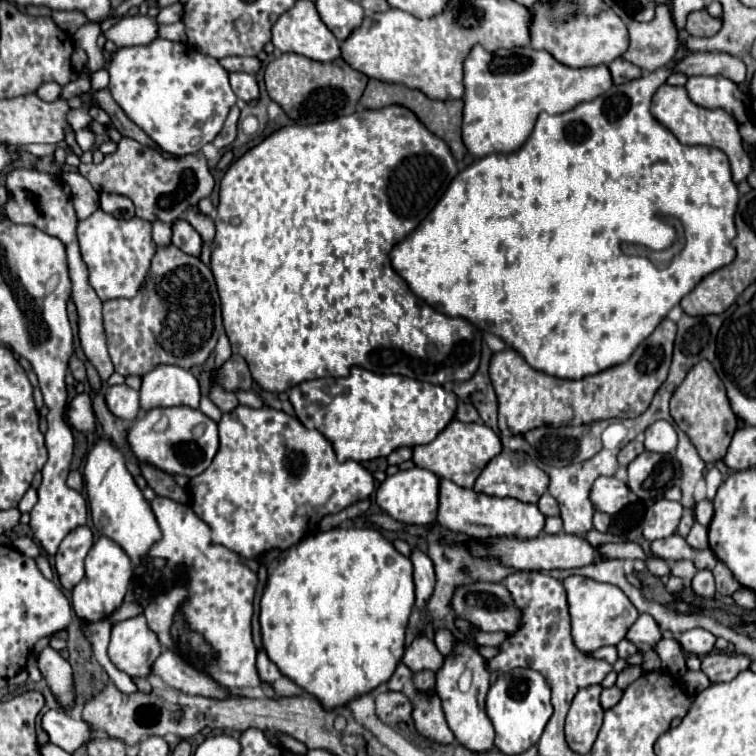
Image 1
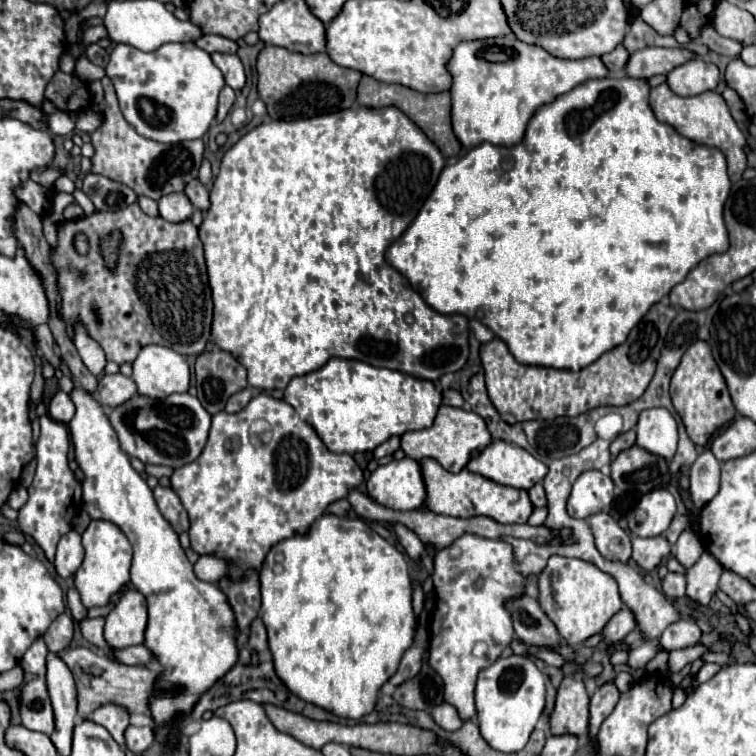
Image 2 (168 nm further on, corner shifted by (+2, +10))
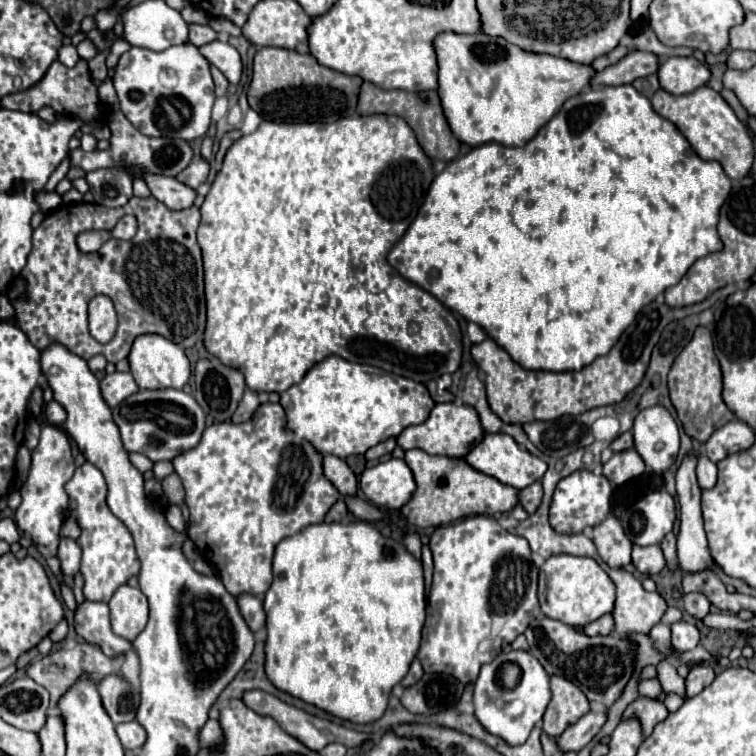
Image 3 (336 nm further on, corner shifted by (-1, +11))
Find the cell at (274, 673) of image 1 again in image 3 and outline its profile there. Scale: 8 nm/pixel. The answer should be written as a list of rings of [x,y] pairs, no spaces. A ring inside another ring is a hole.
[[[242,594],[242,596],[238,596],[238,606],[240,606],[240,612],[252,632],[258,632],[266,624],[266,614],[264,614],[260,598]]]

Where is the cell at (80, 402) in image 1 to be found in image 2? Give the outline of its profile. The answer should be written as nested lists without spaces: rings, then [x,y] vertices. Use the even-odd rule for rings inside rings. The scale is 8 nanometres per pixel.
[[[57,391],[55,397],[51,399],[49,415],[51,415],[55,421],[67,425],[67,423],[71,421],[71,417],[75,415],[75,405],[71,405],[71,397],[69,397],[67,393],[63,393],[63,391]]]

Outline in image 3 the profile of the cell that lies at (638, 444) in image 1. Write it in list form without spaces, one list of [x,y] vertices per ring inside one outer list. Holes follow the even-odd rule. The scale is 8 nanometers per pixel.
[[[624,432],[624,434],[620,434],[620,436],[610,444],[610,448],[612,448],[614,452],[622,452],[622,450],[630,450],[630,448],[634,448],[632,432]]]

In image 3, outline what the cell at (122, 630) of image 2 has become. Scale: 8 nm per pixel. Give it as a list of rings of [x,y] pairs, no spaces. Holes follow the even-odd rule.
[[[124,584],[114,592],[108,606],[110,606],[112,632],[132,642],[134,636],[142,632],[148,620],[146,596],[142,594],[140,588],[130,588],[128,584]]]

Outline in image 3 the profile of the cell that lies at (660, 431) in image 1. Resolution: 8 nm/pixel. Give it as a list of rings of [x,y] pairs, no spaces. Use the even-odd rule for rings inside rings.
[[[650,406],[640,410],[634,420],[634,448],[646,462],[648,470],[668,470],[680,450],[680,430],[676,420],[664,406]]]

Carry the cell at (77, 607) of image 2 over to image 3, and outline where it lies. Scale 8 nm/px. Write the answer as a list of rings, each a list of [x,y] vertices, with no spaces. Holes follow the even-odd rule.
[[[46,424],[42,428],[38,446],[32,450],[32,468],[30,468],[26,484],[22,486],[22,504],[18,506],[16,516],[14,516],[16,526],[24,534],[30,536],[30,540],[40,550],[40,554],[46,558],[52,574],[56,576],[56,580],[60,584],[64,584],[64,574],[60,570],[60,560],[56,556],[56,550],[58,550],[58,542],[60,542],[60,528],[62,528],[62,522],[66,520],[68,504],[70,504],[70,496],[66,492],[66,482],[74,476],[74,470],[76,470],[76,466],[74,466],[68,436],[64,434],[64,430]]]

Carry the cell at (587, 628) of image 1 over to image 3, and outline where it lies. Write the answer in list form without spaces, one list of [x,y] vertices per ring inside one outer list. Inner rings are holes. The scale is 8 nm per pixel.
[[[554,554],[540,568],[540,588],[538,598],[542,612],[548,618],[560,620],[568,626],[582,628],[582,624],[590,624],[600,616],[614,610],[614,582],[606,572],[598,566],[594,558],[580,558],[570,554]]]

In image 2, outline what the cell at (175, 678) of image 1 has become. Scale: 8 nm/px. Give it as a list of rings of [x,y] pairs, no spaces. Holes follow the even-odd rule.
[[[145,645],[113,649],[113,657],[123,665],[145,665],[149,661],[155,661],[155,657],[151,657],[151,653],[147,653]]]

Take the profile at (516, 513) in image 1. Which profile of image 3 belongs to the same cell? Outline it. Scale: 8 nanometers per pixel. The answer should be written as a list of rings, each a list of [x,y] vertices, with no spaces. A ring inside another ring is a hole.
[[[406,450],[406,464],[410,466],[416,492],[408,504],[400,508],[402,516],[418,528],[446,526],[466,516],[494,516],[510,512],[518,504],[518,490],[514,486],[502,484],[500,480],[478,472],[466,460],[452,460],[444,456],[430,456],[424,450]]]

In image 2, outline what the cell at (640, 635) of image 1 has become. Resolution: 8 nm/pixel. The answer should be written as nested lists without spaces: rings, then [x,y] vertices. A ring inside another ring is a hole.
[[[621,609],[609,619],[601,635],[607,643],[615,643],[615,641],[621,641],[633,629],[635,629],[635,621],[631,621],[631,613],[627,613],[627,609]]]

